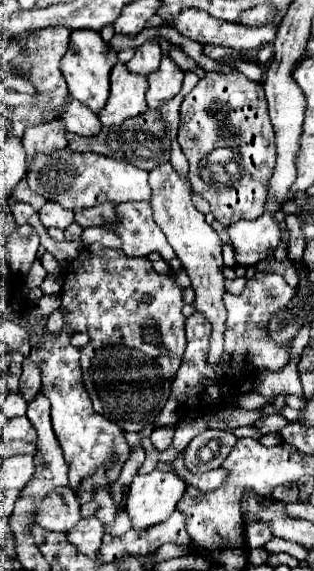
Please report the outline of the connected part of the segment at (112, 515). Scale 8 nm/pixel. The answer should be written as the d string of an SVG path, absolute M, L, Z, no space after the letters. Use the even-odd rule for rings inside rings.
M62 328L58 332L58 336L48 336L48 330L46 330L44 338L42 338L42 346L32 348L30 360L42 370L42 388L52 404L54 434L66 456L66 462L70 466L70 472L68 472L70 488L78 490L78 482L82 482L82 478L86 478L86 474L94 474L94 470L98 470L98 466L110 466L110 462L114 462L114 458L118 458L118 466L114 466L114 470L110 470L110 482L106 482L106 486L102 486L102 490L94 490L94 496L92 496L92 502L98 504L98 508L92 516L98 518L108 528L114 524L114 520L120 512L120 506L116 506L114 498L112 498L112 486L114 486L116 478L120 476L124 462L130 456L130 446L124 438L124 432L118 430L118 426L114 426L114 422L102 418L100 414L96 414L92 410L92 402L82 384L80 352L78 352L78 348L68 344L68 338L70 338L70 330L66 330L66 328Z

